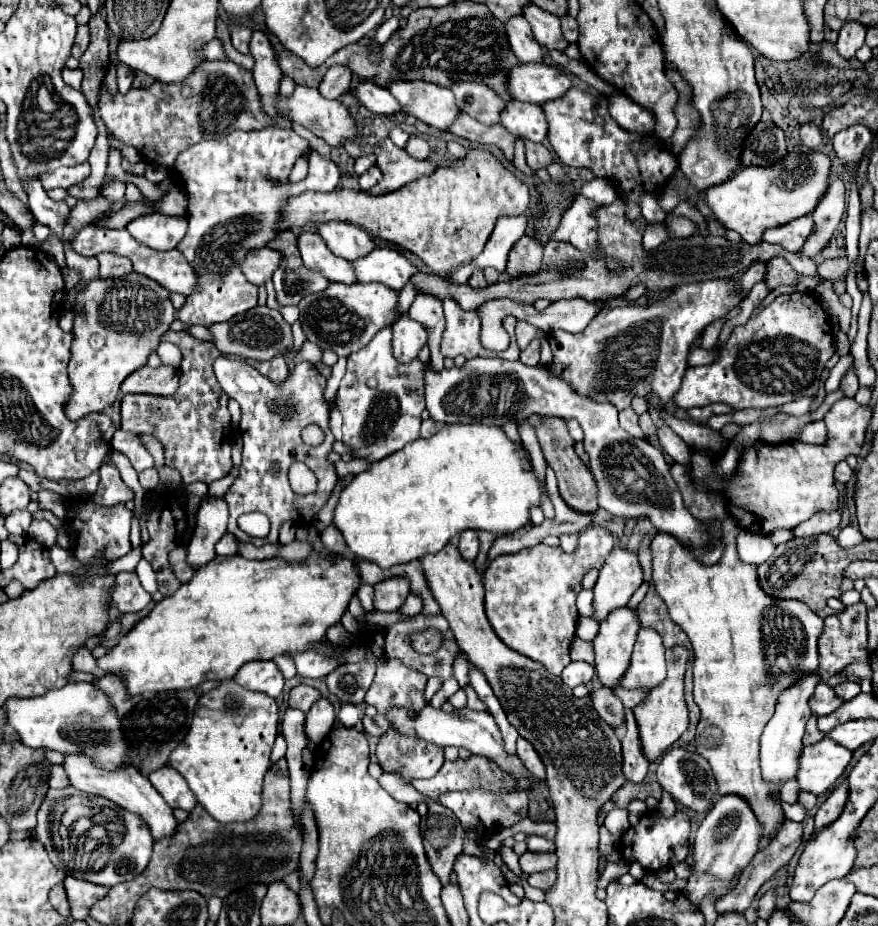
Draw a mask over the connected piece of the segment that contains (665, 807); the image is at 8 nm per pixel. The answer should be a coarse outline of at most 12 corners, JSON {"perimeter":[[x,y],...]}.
{"perimeter":[[667,792],[659,802],[659,812],[663,816],[673,816],[677,804]]}

